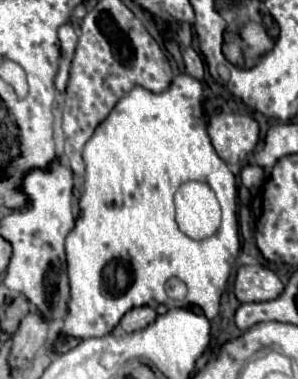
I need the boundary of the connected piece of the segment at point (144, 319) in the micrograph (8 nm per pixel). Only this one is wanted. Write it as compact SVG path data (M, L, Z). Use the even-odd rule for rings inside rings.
M141 306L141 308L133 308L129 310L123 320L121 320L121 328L125 332L135 332L135 330L141 330L145 326L149 326L153 320L155 320L155 310L149 308L149 306Z

